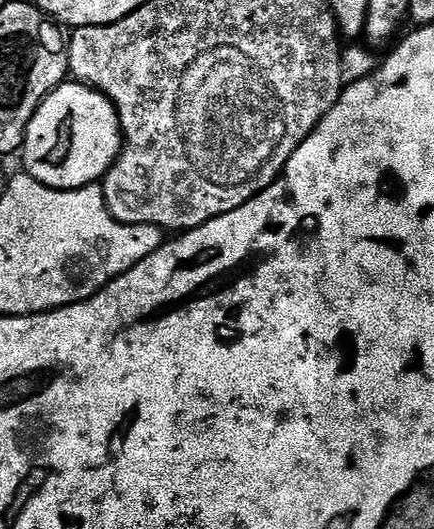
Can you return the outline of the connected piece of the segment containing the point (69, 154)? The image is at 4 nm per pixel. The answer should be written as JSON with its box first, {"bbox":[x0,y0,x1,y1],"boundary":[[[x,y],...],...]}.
{"bbox":[20,80,122,190],"boundary":[[[67,80],[62,85],[57,86],[40,105],[38,105],[37,112],[32,116],[32,120],[26,129],[26,139],[22,141],[22,149],[20,151],[20,158],[26,161],[24,166],[25,173],[31,174],[36,180],[40,180],[40,184],[51,186],[57,190],[79,190],[85,186],[93,186],[101,183],[102,179],[106,177],[106,173],[112,169],[115,162],[118,161],[118,154],[122,151],[122,125],[118,122],[118,108],[110,99],[103,96],[98,90],[93,90],[90,86],[83,86],[77,80]]]}

